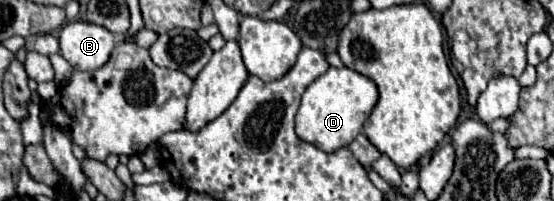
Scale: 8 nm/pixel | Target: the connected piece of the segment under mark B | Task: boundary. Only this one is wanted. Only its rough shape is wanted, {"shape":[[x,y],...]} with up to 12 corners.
{"shape":[[68,22],[60,54],[74,70],[98,70],[116,38],[90,22]]}

